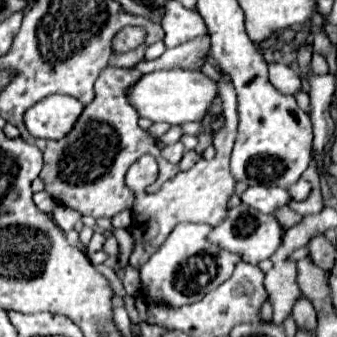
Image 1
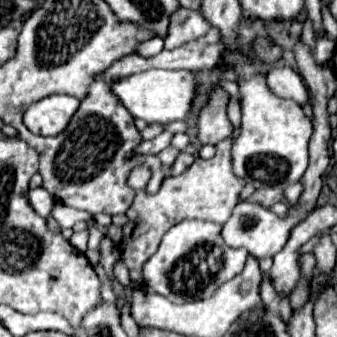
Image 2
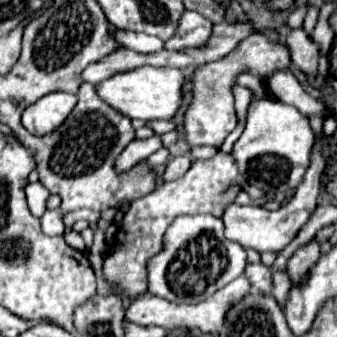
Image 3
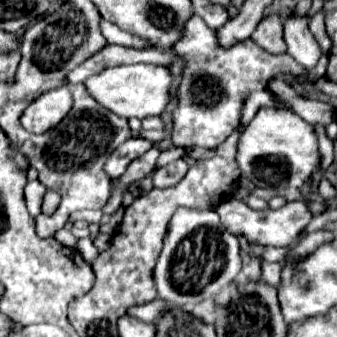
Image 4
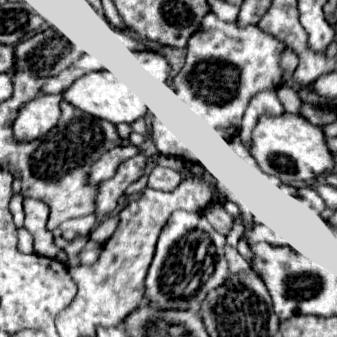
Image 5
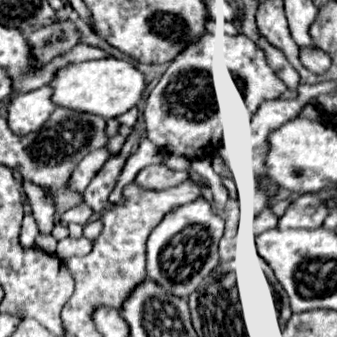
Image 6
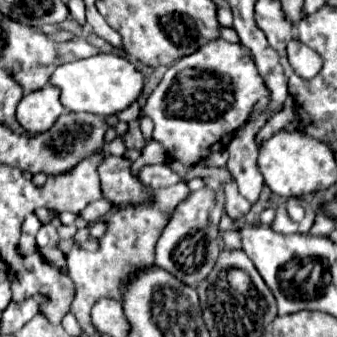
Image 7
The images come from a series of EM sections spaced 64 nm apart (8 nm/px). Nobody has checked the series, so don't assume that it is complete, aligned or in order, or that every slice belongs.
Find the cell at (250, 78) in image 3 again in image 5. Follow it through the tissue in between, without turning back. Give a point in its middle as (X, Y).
(265, 103)

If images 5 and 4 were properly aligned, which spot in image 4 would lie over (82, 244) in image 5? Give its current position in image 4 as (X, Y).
(91, 235)

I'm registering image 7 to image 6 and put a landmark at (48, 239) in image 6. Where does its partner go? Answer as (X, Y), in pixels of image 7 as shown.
(54, 238)

